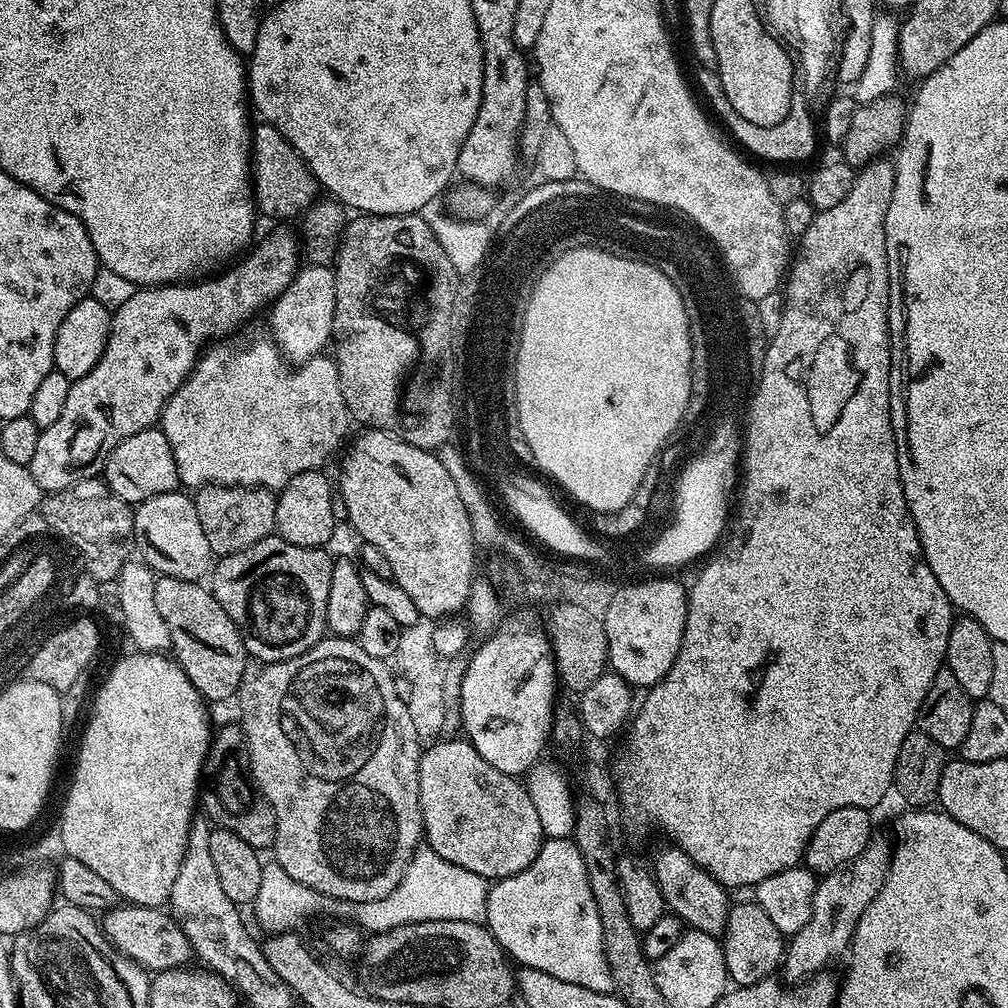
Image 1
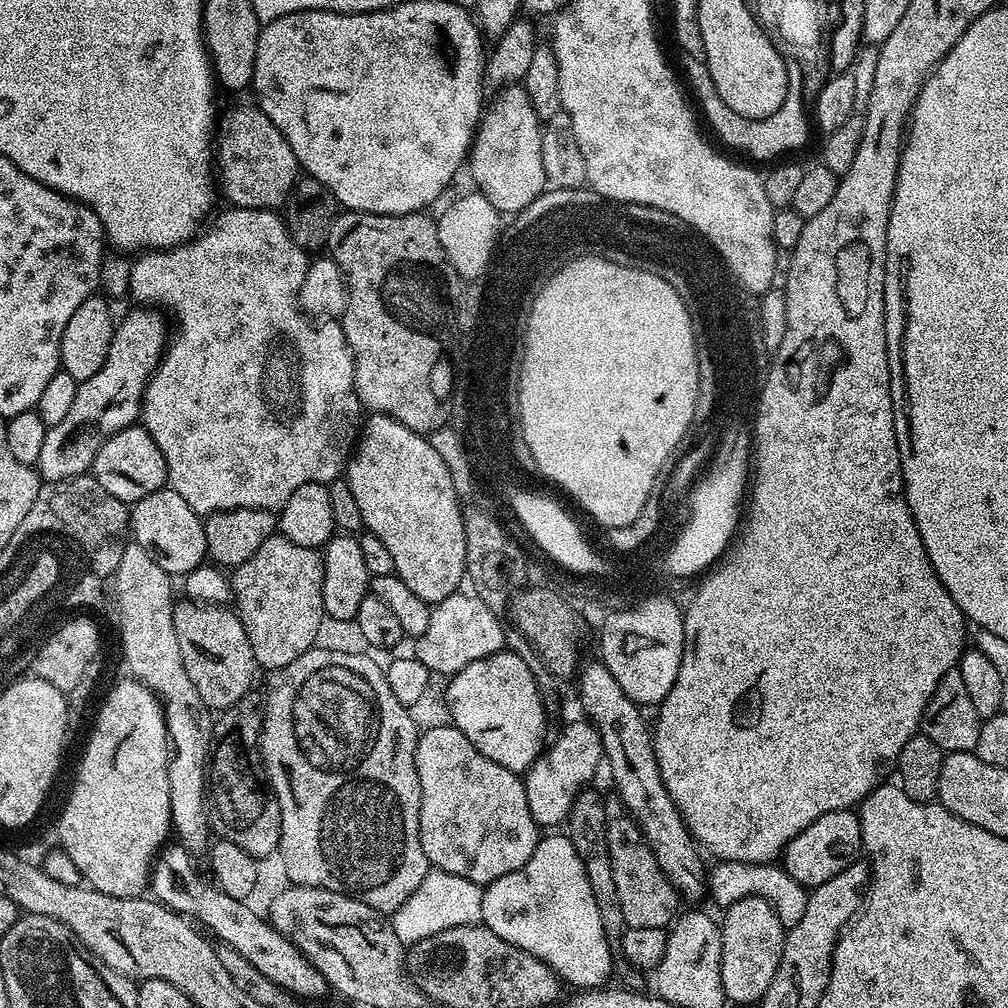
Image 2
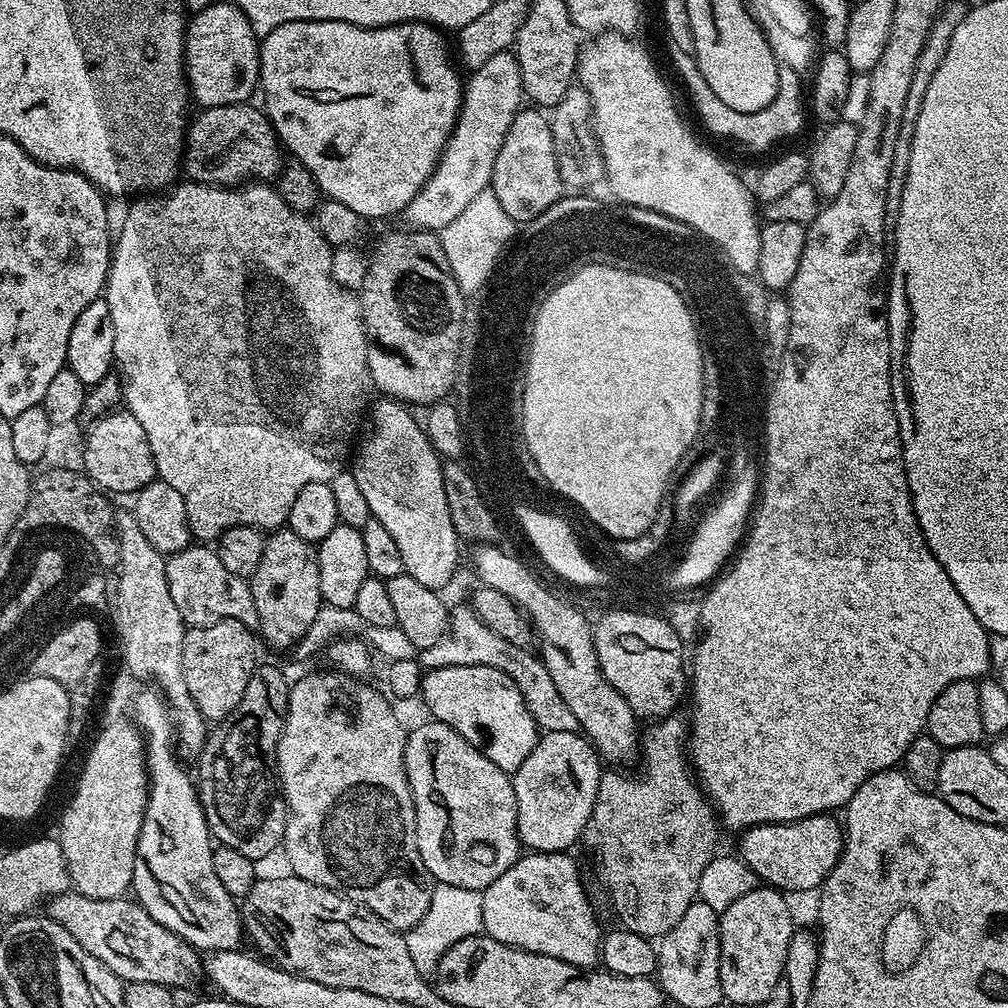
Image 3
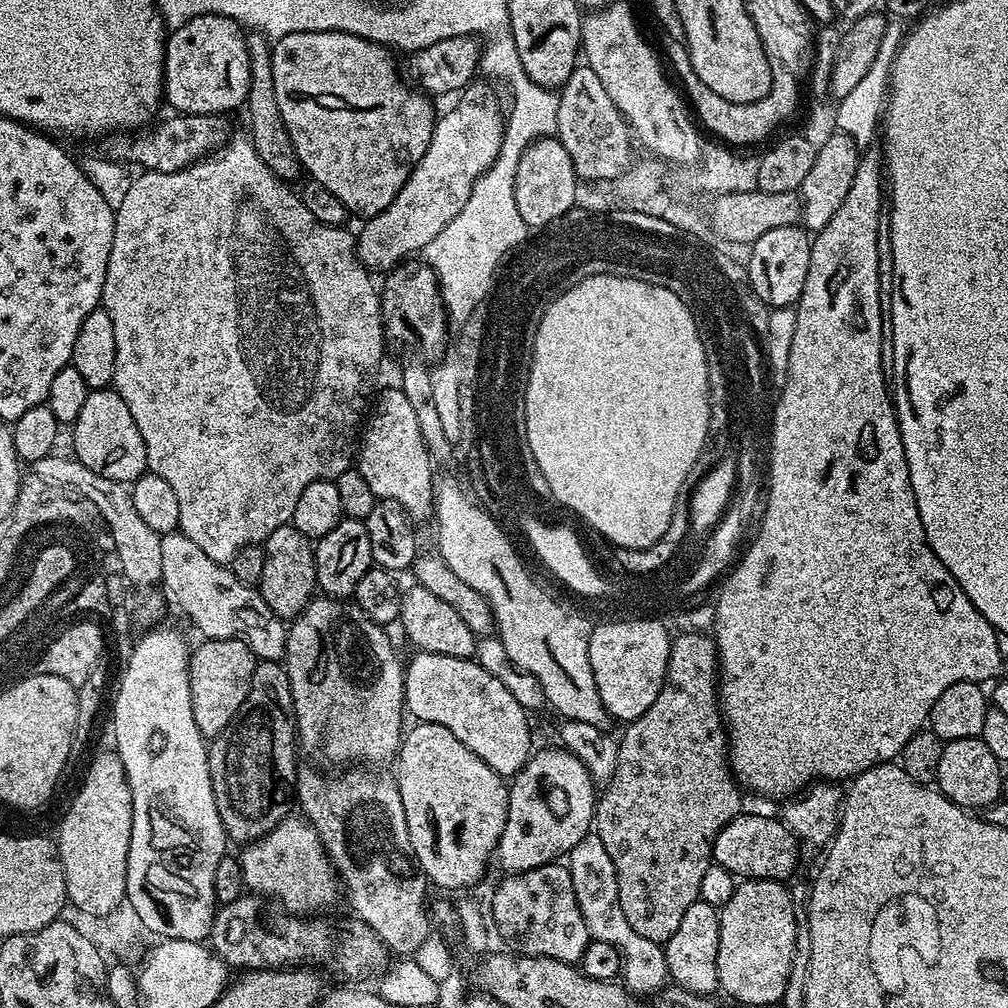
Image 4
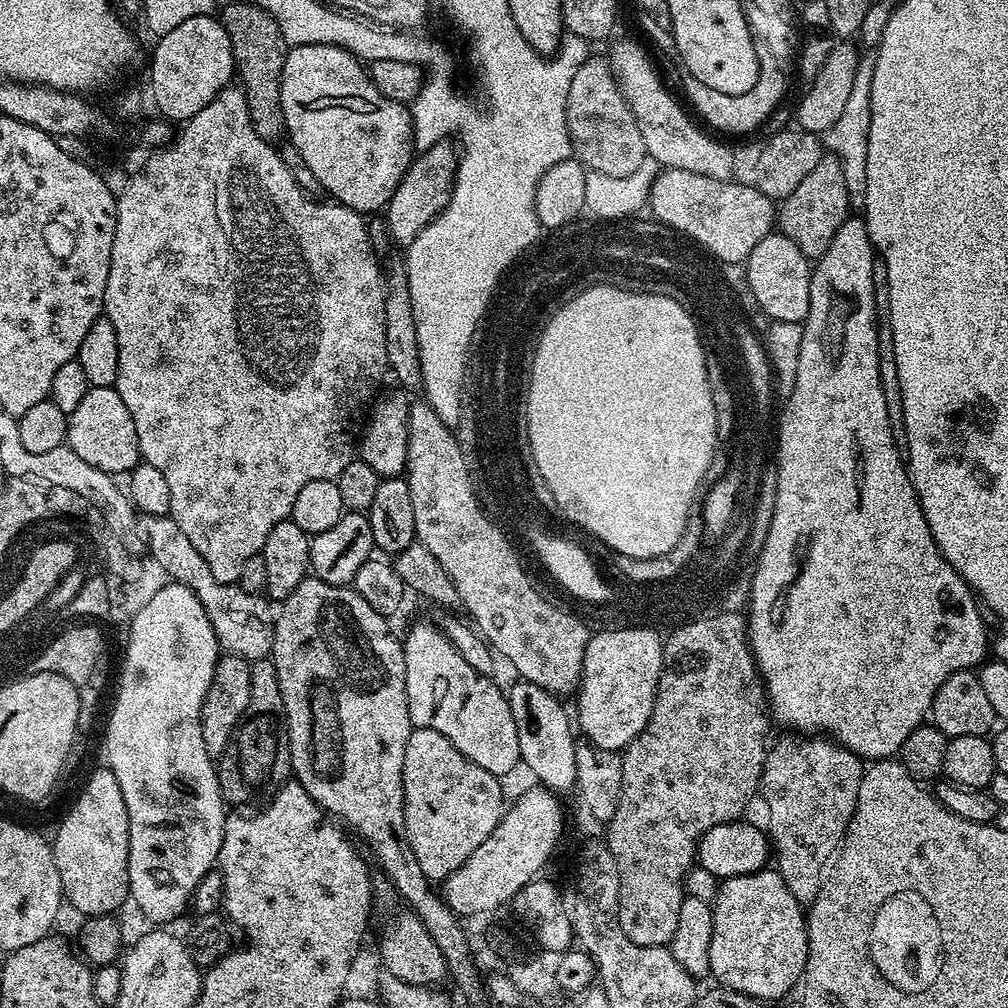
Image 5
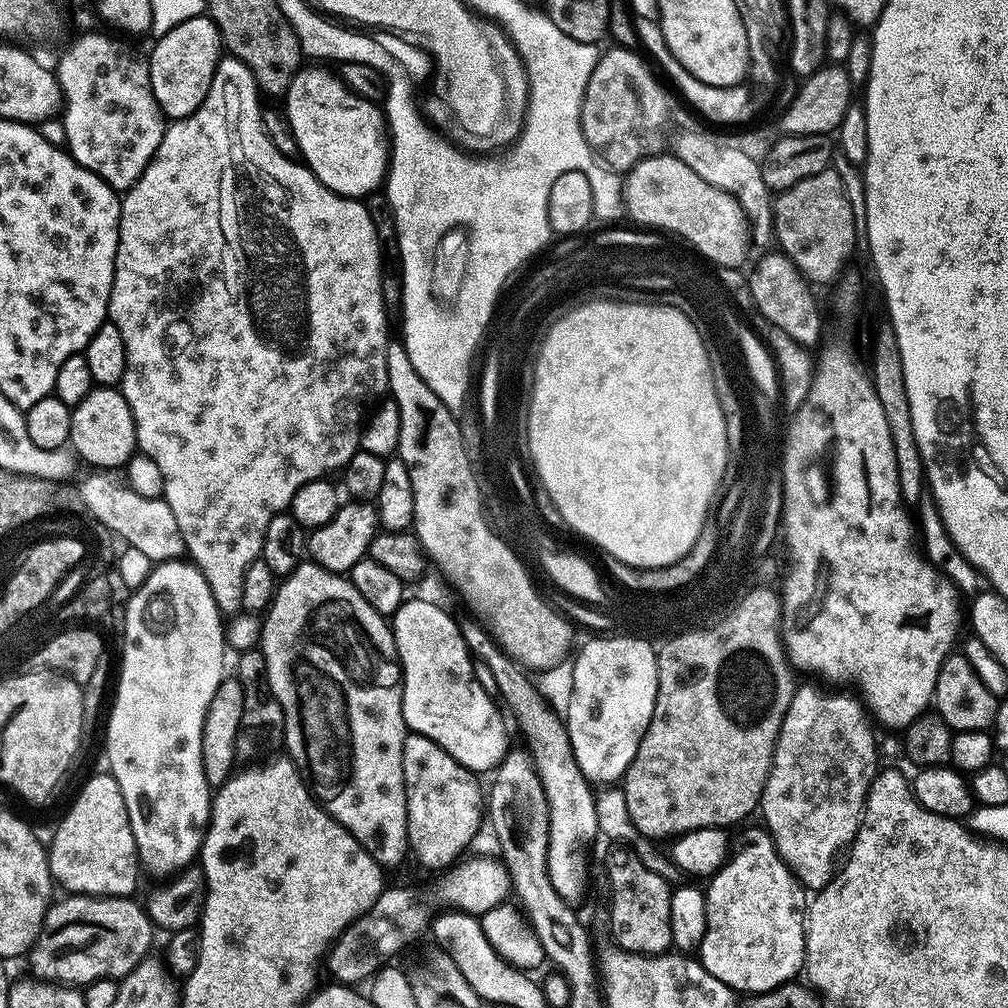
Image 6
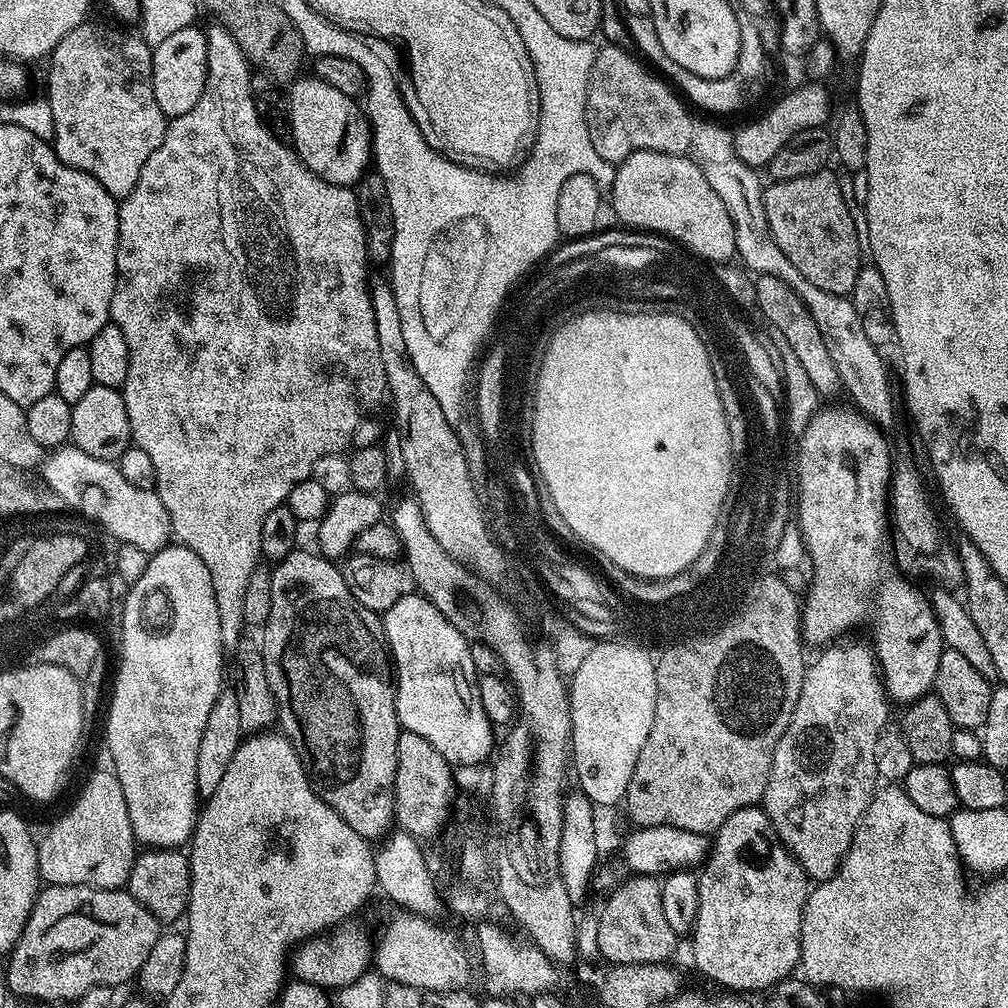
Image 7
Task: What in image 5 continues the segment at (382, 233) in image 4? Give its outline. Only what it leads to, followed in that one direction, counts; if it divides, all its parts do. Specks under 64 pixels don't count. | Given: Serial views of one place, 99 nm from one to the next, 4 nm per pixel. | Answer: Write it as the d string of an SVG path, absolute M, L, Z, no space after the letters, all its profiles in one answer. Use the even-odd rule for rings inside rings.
M448 140L427 145L424 152L413 159L402 182L394 190L386 205L388 235L397 245L407 246L452 201L452 189L456 187L456 165L458 148Z

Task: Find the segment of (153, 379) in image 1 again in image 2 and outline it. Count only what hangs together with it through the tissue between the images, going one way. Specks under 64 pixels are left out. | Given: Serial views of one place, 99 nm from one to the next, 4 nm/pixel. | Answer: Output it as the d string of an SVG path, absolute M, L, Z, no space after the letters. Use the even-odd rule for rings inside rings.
M136 306L133 309L121 324L119 321L113 327L110 354L106 354L102 370L98 370L94 378L86 378L77 383L74 402L66 418L48 430L46 442L42 442L42 454L38 454L35 465L41 481L69 480L85 475L91 469L100 447L115 432L131 428L141 419L140 405L144 391L164 357L170 324L165 313L155 307Z

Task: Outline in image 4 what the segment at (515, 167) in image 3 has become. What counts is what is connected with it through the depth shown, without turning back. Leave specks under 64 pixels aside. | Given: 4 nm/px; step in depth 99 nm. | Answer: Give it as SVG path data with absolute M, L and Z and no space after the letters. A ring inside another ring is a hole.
M541 138L527 148L518 162L514 178L514 202L522 222L529 229L545 228L554 218L577 207L575 194L578 191L578 177L566 146L555 138Z

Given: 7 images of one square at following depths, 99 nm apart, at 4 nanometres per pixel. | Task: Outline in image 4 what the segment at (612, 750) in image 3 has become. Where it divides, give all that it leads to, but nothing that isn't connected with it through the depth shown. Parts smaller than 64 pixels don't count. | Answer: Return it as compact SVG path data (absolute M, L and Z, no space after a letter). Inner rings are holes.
M437 479L434 484L436 548L440 559L478 594L490 602L495 635L506 646L510 662L534 674L542 686L547 707L564 720L588 722L607 729L608 711L598 698L594 670L590 670L590 634L593 625L587 615L567 612L552 596L543 592L533 573L524 569L508 536L492 521L493 513L470 498L454 480Z

